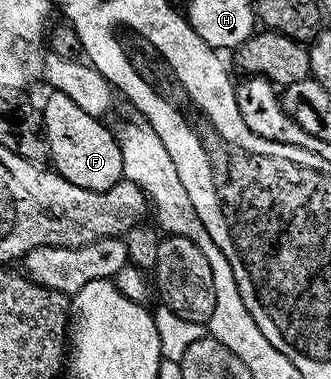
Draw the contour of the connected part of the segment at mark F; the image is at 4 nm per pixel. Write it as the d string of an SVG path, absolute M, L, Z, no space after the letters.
M53 91L43 102L43 137L49 142L52 170L79 185L79 189L106 191L123 178L123 153L119 153L117 139L100 118L79 109L79 105L62 92Z

